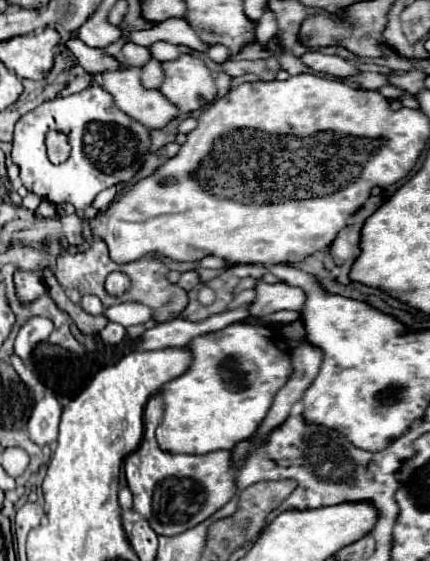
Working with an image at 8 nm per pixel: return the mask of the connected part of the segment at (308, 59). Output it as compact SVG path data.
M308 51L306 55L302 55L302 61L318 73L326 73L326 75L334 75L340 79L358 75L360 69L356 65L352 65L350 61L344 61L342 57L332 57L332 55L324 55L320 51Z

